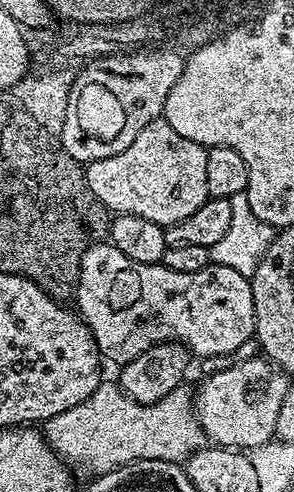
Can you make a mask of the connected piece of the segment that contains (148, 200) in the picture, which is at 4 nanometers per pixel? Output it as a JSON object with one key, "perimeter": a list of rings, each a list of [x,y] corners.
{"perimeter":[[[164,118],[151,121],[127,146],[127,150],[105,154],[102,160],[93,160],[85,168],[85,177],[91,186],[93,196],[105,205],[110,213],[126,216],[135,214],[139,218],[147,218],[147,222],[155,222],[162,226],[178,224],[185,218],[191,218],[205,200],[210,199],[207,190],[207,149],[203,144],[196,144],[183,134],[175,134]]]}

